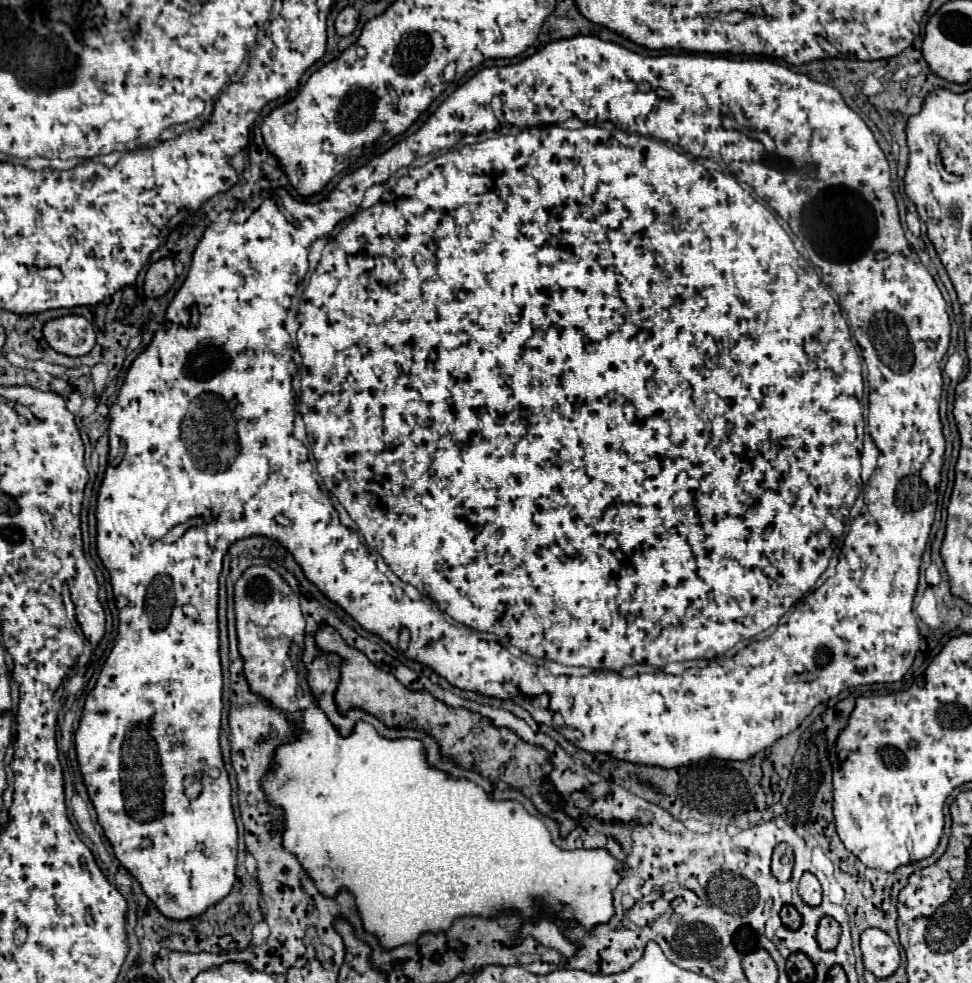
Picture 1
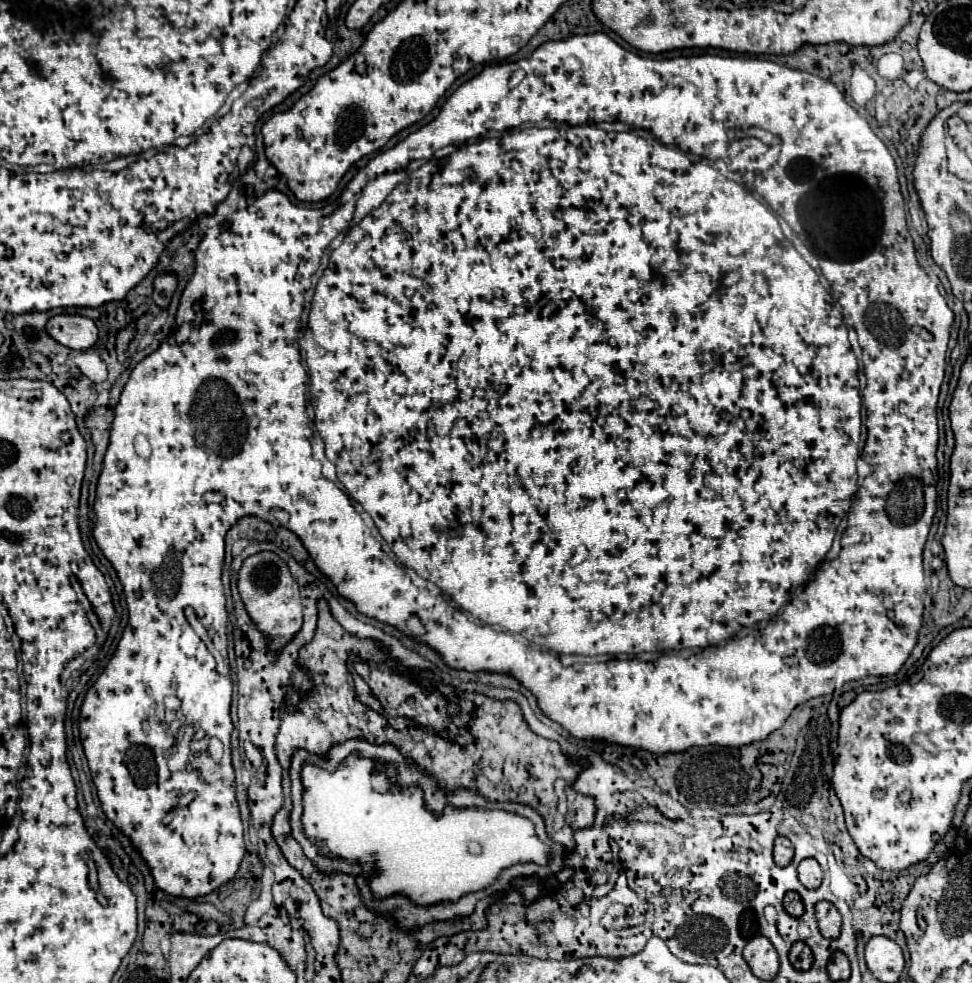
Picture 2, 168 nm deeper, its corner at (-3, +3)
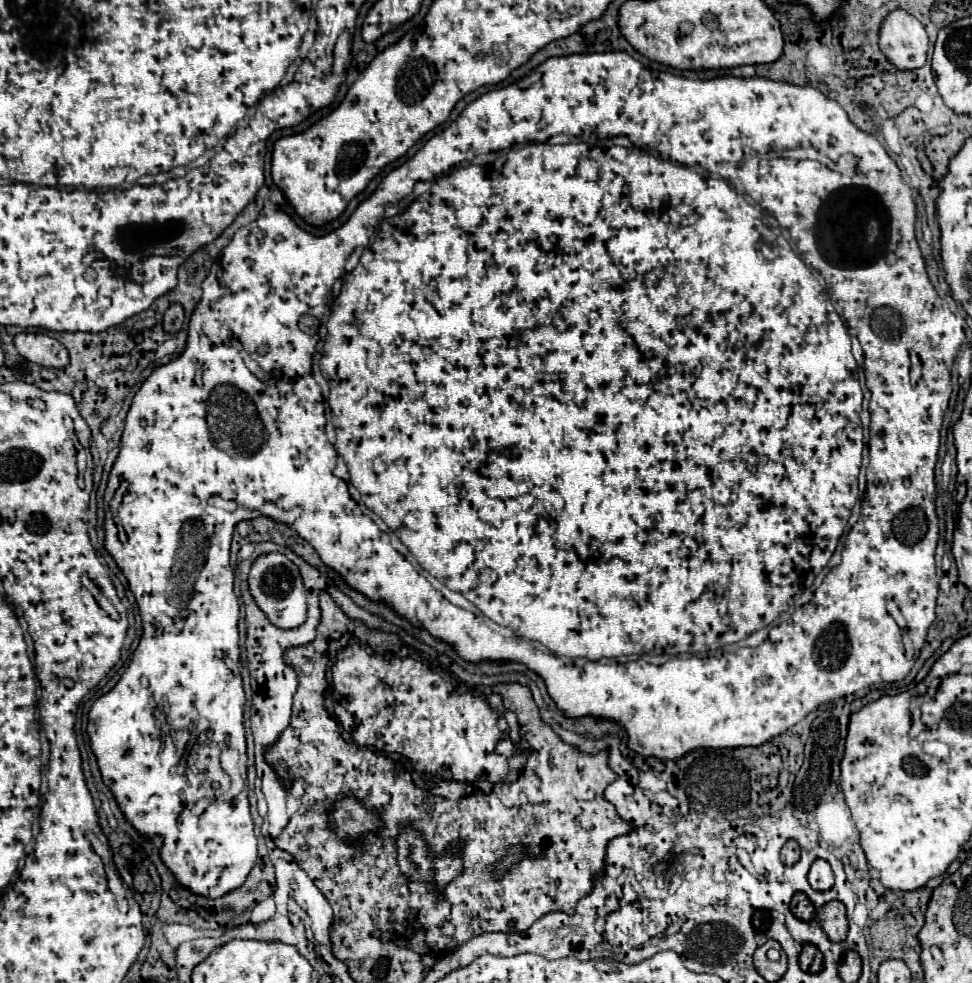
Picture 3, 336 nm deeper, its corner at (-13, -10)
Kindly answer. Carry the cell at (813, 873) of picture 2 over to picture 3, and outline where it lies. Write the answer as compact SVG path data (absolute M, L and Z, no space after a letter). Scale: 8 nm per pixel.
M815 860L815 862L811 864L809 884L811 884L811 888L817 890L817 892L831 890L831 886L833 886L833 872L831 872L831 866L829 866L825 860Z

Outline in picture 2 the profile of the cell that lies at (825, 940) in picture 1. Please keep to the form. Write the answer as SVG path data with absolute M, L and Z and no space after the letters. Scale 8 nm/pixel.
M819 901L815 905L815 917L817 917L817 925L823 937L835 939L841 933L841 915L833 903Z

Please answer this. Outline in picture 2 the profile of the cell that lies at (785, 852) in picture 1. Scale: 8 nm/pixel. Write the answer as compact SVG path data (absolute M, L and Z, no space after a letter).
M777 837L777 839L775 839L773 855L775 855L775 863L777 863L779 867L789 865L791 859L793 859L793 843L791 843L787 837Z

